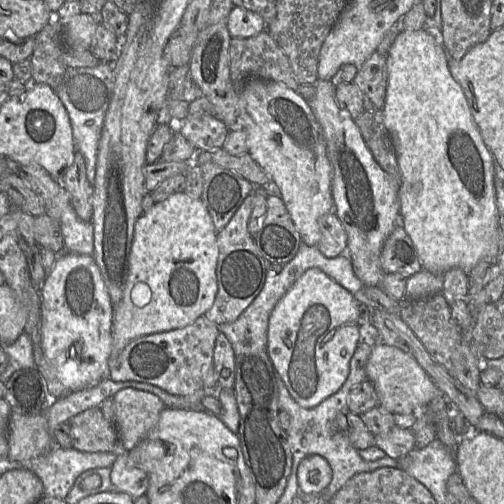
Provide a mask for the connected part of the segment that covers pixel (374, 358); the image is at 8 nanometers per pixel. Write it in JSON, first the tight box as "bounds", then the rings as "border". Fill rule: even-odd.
{"bounds":[366,340,441,414],"border":[[[380,340],[372,347],[366,364],[366,377],[376,390],[378,407],[393,414],[419,413],[441,394],[431,377],[411,355]]]}

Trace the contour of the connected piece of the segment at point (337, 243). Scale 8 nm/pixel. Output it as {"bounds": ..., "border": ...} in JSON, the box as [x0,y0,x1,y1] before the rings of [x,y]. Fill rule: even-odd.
{"bounds":[317,211,347,258],"border":[[[334,211],[318,219],[321,238],[317,243],[319,251],[328,258],[345,254],[347,233]]]}

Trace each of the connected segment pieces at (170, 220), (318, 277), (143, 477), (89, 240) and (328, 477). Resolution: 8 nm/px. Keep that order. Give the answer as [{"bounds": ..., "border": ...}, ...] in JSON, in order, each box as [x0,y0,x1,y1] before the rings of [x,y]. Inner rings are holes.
[{"bounds":[108,191,218,369],"border":[[[184,191],[172,194],[164,201],[155,203],[150,210],[144,212],[136,221],[134,235],[129,255],[129,271],[123,291],[122,300],[113,307],[112,320],[112,350],[108,361],[108,369],[114,363],[120,351],[132,340],[161,332],[167,332],[192,324],[198,317],[203,316],[211,308],[215,300],[218,285],[216,277],[216,266],[218,260],[217,232],[212,218],[202,202],[201,198],[192,198]]]},{"bounds":[267,268,359,408],"border":[[[319,268],[307,269],[278,301],[270,314],[267,353],[292,398],[303,408],[314,408],[335,394],[346,381],[350,360],[359,345],[358,305],[355,297]]]},{"bounds":[110,449,149,500],"border":[[[119,449],[117,454],[110,476],[115,491],[126,493],[134,500],[146,495],[149,483],[146,472],[131,464],[128,451]]]},{"bounds":[60,205,93,255],"border":[[[69,205],[62,213],[60,228],[63,235],[63,252],[93,255],[93,224],[81,220]]]},{"bounds":[298,455,333,497],"border":[[[320,455],[305,457],[298,466],[299,492],[304,497],[322,494],[332,480],[333,472],[328,461]]]}]

